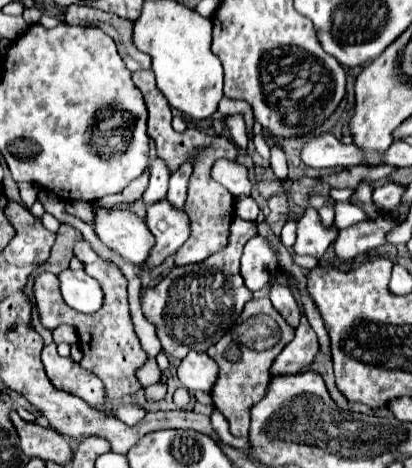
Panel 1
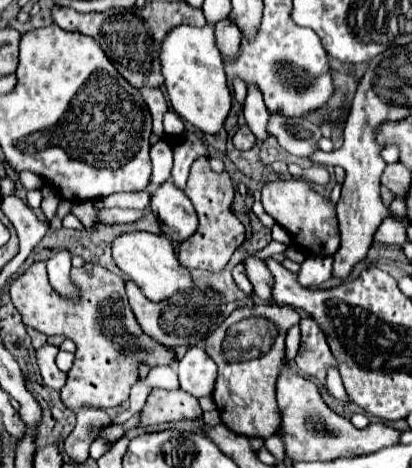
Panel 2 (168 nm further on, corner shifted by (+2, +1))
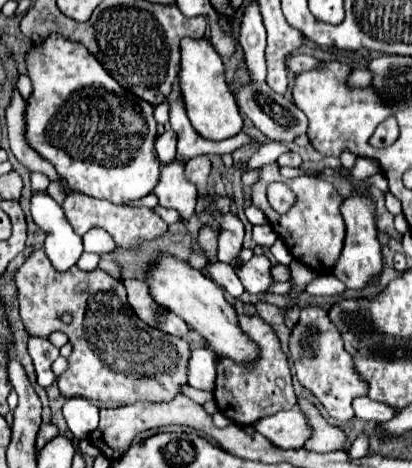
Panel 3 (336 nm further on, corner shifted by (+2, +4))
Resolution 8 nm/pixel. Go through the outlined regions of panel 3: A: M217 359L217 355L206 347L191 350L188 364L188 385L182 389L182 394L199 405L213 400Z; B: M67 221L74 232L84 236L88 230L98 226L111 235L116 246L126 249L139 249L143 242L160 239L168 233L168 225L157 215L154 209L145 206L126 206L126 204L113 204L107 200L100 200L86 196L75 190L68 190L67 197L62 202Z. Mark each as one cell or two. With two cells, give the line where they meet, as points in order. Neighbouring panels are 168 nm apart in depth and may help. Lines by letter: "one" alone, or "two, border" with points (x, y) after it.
A: two, border (187, 385), (201, 390), (213, 391)
B: one

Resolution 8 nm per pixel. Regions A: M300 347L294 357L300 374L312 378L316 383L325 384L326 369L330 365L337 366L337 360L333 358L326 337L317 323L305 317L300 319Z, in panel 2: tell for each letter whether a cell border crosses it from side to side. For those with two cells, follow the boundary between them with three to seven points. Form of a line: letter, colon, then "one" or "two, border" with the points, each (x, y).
A: one

